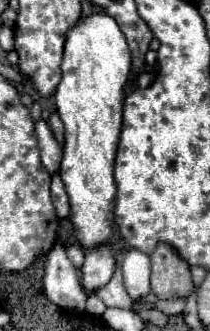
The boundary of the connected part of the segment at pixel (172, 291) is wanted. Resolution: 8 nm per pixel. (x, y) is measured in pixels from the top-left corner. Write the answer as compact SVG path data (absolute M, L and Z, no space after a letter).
M157 243L151 257L151 291L161 299L187 297L193 291L189 263L169 243Z

